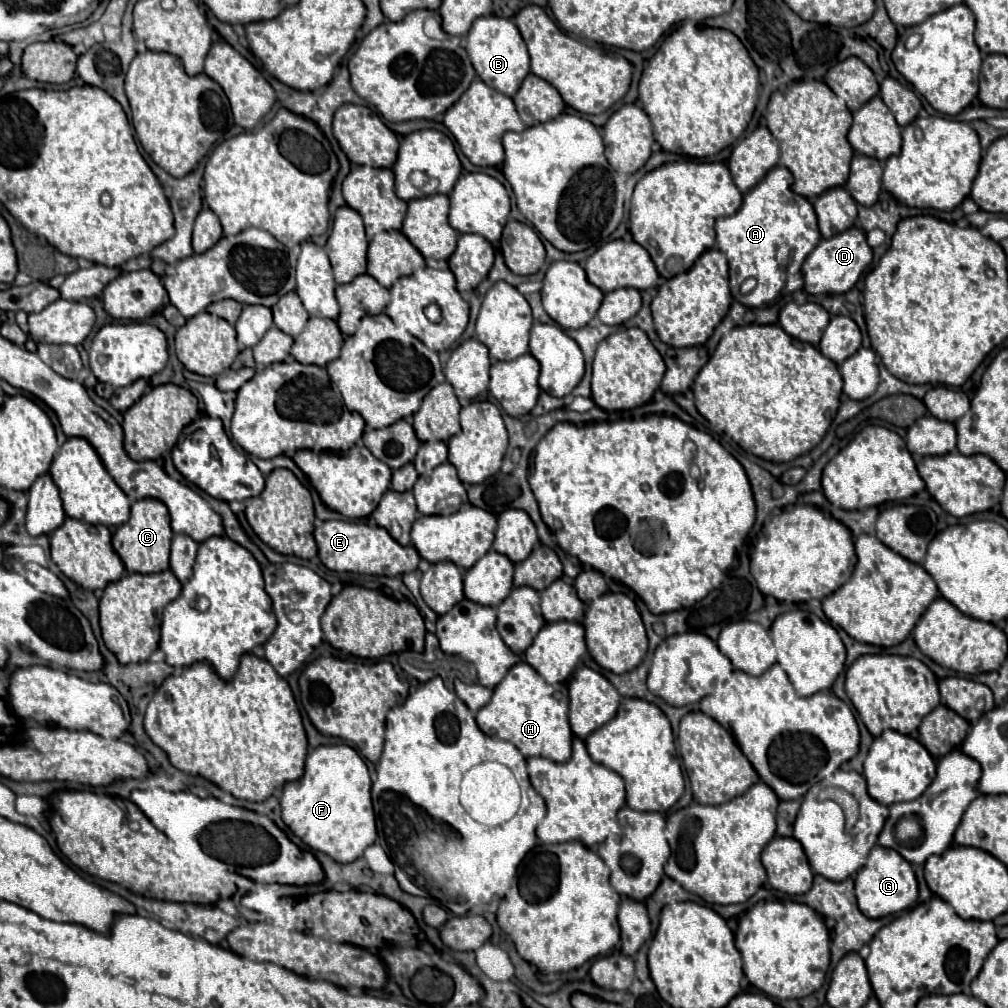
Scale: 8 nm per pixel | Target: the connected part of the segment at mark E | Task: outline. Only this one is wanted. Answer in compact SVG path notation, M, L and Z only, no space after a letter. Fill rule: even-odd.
M324 521L314 529L320 561L332 571L352 571L364 575L404 575L418 569L420 555L414 545L400 545L394 537L378 525L360 521Z

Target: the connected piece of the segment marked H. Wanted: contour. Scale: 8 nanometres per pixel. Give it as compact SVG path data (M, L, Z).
M518 661L494 687L490 703L476 713L476 721L486 735L514 743L524 757L536 755L558 763L570 759L574 735L568 725L568 689L562 683L546 683L526 661Z

